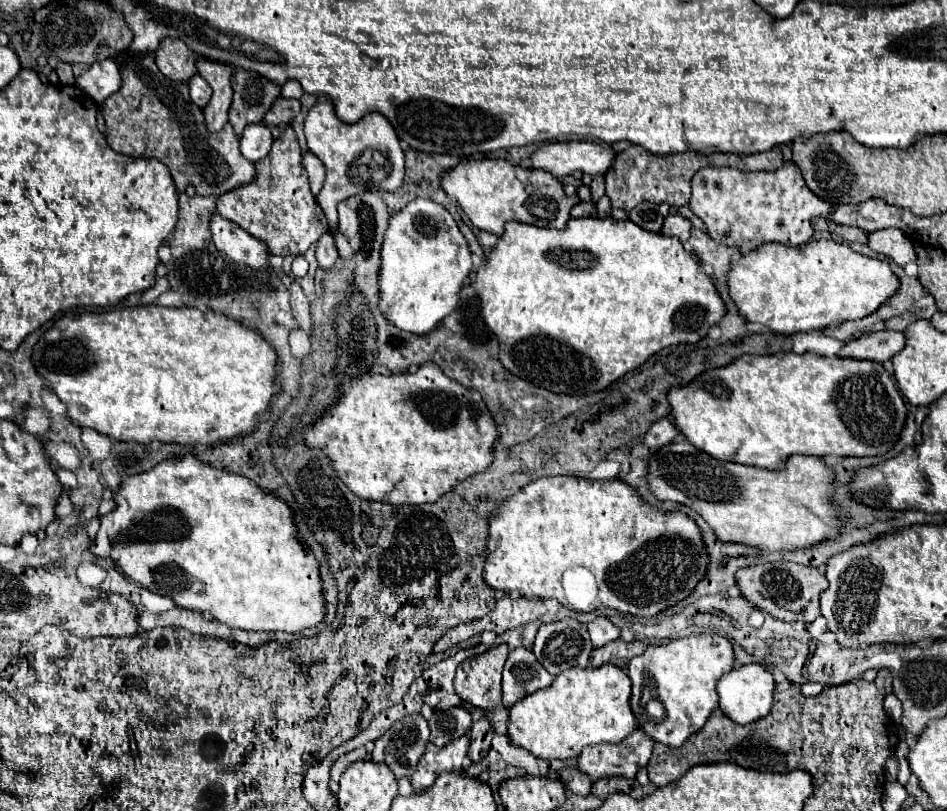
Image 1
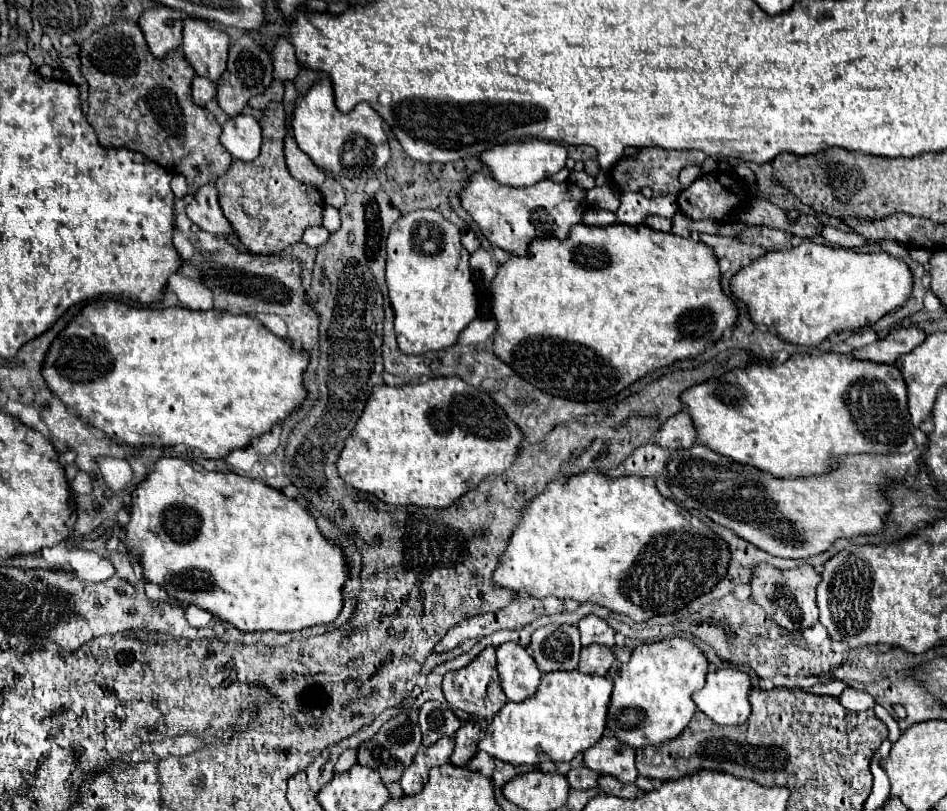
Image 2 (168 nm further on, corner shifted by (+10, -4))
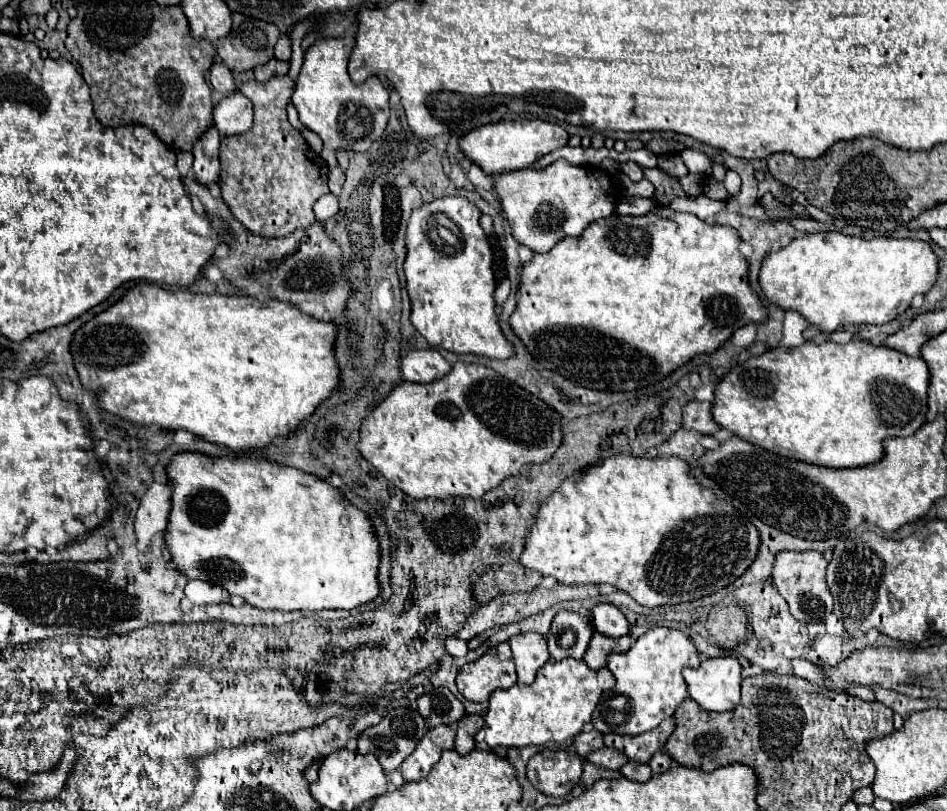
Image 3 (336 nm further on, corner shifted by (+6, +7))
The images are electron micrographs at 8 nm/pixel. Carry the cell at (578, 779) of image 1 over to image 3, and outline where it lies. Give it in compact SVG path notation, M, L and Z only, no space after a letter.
M610 747L598 749L586 757L586 763L594 763L594 765L606 767L606 769L620 769L626 761L628 761L628 757L624 753L610 749Z

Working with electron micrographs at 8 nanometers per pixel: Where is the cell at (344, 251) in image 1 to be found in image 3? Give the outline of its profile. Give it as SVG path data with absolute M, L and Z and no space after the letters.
M334 167L330 169L330 193L332 195L340 195L340 189L342 189L342 183L344 183L344 173L340 167Z

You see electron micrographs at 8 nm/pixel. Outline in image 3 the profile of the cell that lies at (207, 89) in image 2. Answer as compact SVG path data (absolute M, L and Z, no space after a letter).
M214 61L210 67L210 83L220 93L230 93L236 89L236 81L234 81L232 71L220 61Z

